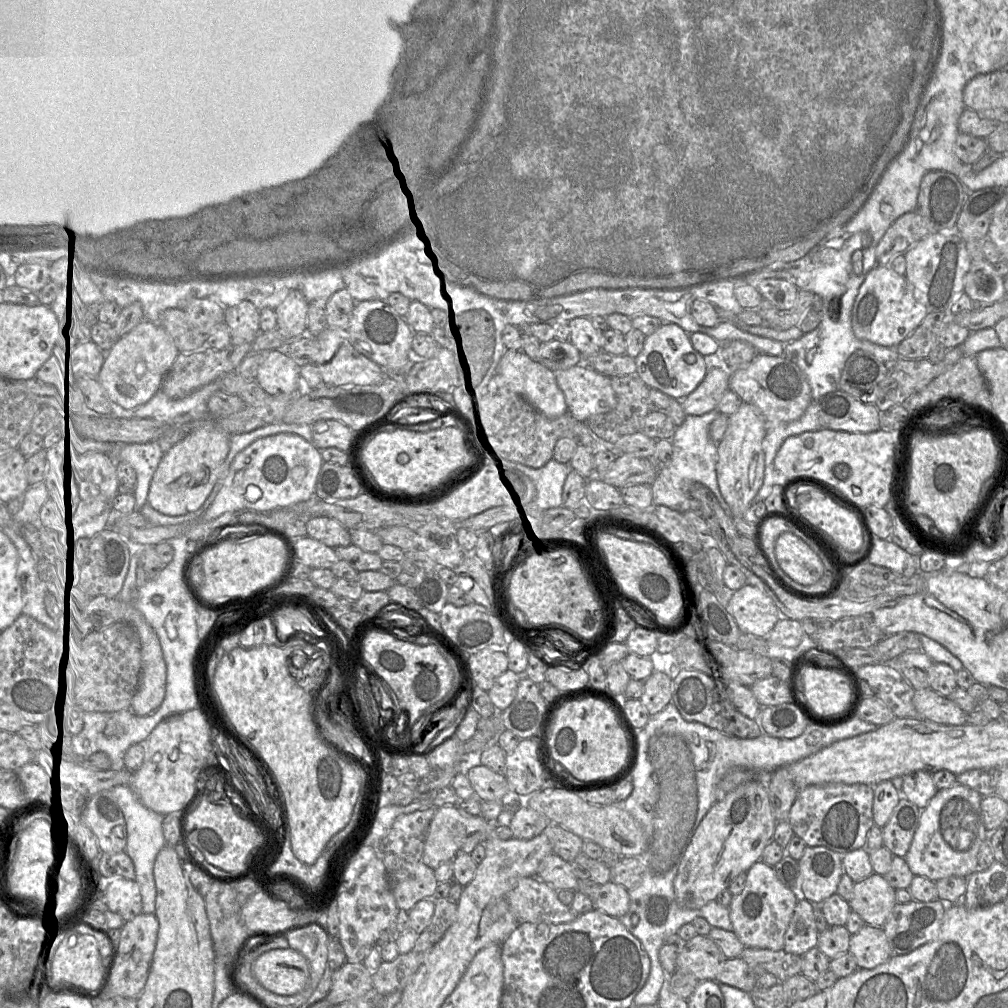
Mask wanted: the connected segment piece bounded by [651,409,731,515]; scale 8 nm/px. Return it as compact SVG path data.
M717 409L702 415L687 415L684 422L678 426L671 439L672 457L666 464L660 464L660 470L652 483L654 505L664 505L680 511L680 506L688 497L688 488L693 483L701 483L708 487L716 496L721 507L730 513L729 504L723 498L717 481L717 444L709 437L709 426L720 414Z

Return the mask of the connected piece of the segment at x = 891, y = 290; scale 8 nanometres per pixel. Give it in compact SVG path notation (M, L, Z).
M876 265L867 273L855 298L851 316L852 330L858 339L896 348L927 314L926 307L915 299L913 286L905 276L888 266Z

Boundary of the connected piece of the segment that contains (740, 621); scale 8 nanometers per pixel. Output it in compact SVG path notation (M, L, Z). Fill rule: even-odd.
M749 583L734 591L728 602L728 610L742 633L756 636L767 636L780 619L780 611L774 601Z

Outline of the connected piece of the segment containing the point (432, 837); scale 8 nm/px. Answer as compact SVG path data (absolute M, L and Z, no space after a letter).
M457 805L439 807L428 827L421 861L432 869L452 862L469 836L494 825L482 816L466 814Z

